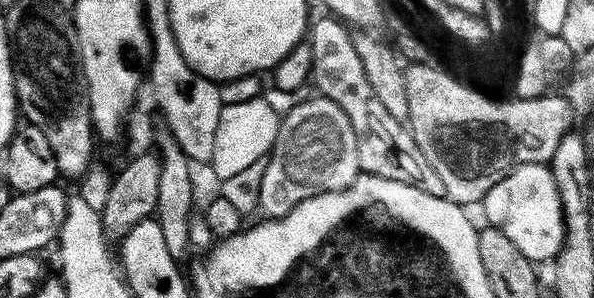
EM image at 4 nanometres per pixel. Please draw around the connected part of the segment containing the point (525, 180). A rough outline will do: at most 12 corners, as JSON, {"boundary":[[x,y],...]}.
{"boundary":[[548,164],[487,192],[484,220],[528,260],[555,261],[564,216]]}

